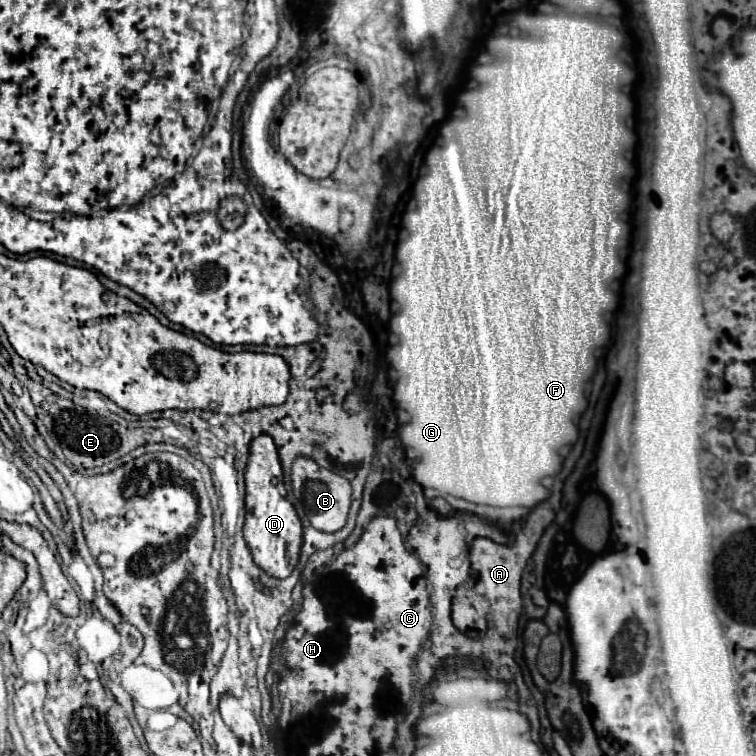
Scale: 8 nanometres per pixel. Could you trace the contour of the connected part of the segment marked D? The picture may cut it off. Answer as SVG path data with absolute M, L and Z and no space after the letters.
M261 434L251 440L247 466L245 466L245 486L247 486L245 490L247 512L245 512L243 536L247 548L255 564L263 572L267 572L273 578L287 578L299 560L299 552L303 544L303 528L293 504L287 500L277 448L273 444L273 438L267 434Z

